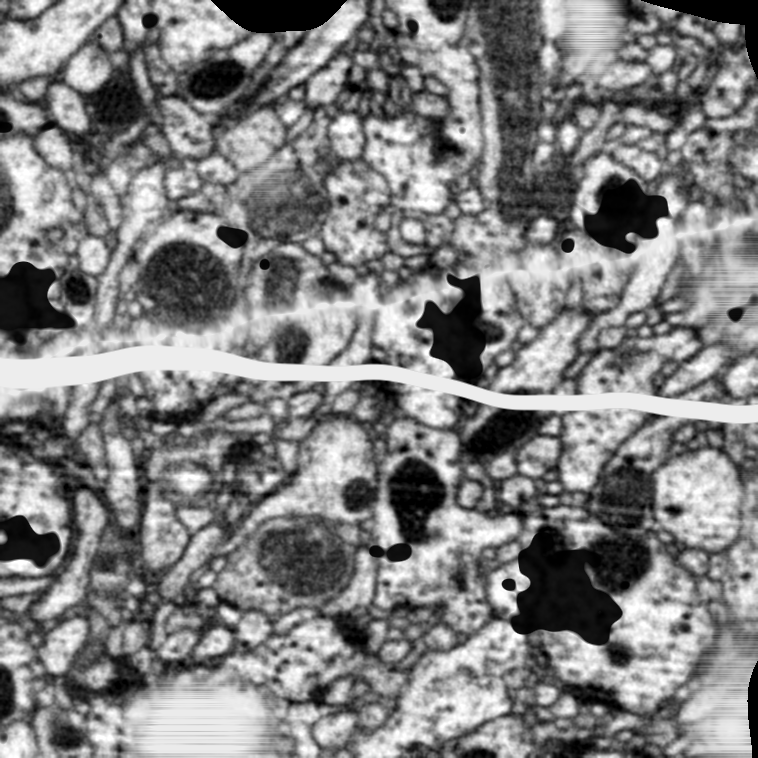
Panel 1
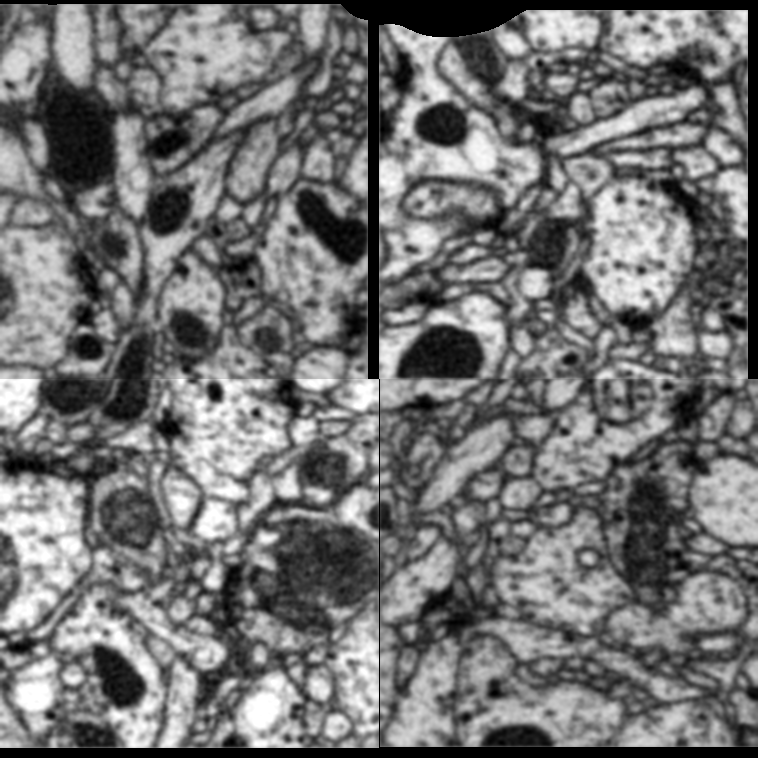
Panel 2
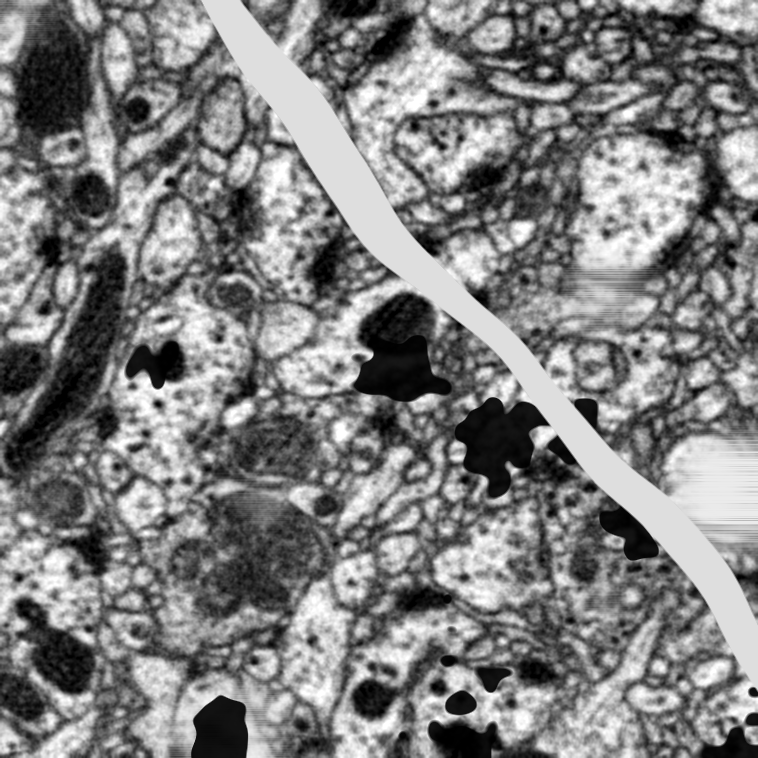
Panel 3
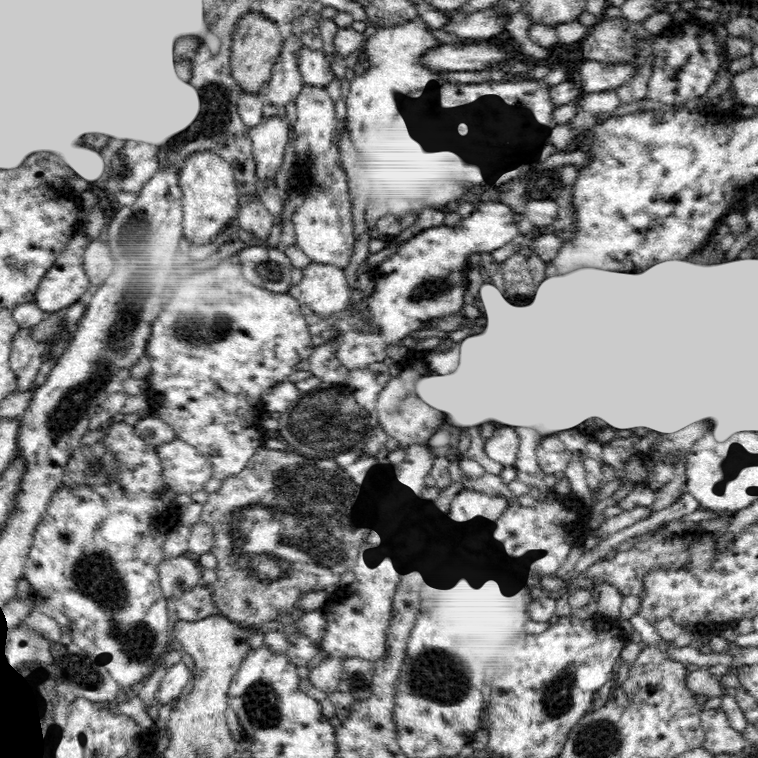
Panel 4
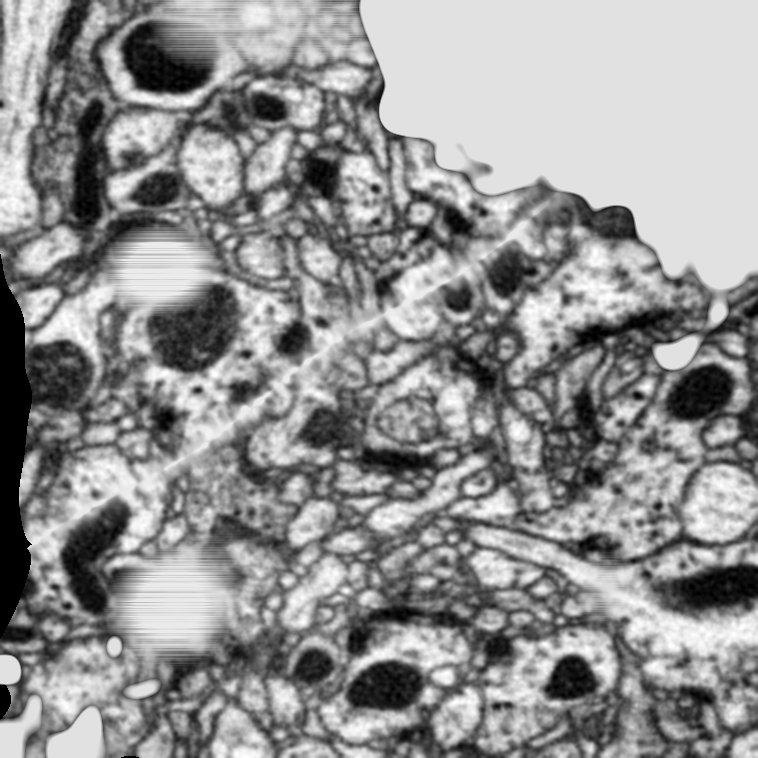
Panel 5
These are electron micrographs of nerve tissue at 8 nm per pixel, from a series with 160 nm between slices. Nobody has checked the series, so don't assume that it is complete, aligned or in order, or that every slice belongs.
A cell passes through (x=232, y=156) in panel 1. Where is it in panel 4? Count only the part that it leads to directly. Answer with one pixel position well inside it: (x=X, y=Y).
(x=257, y=42)

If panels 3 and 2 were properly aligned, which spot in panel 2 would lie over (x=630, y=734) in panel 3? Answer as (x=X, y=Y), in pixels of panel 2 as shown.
(x=713, y=739)

